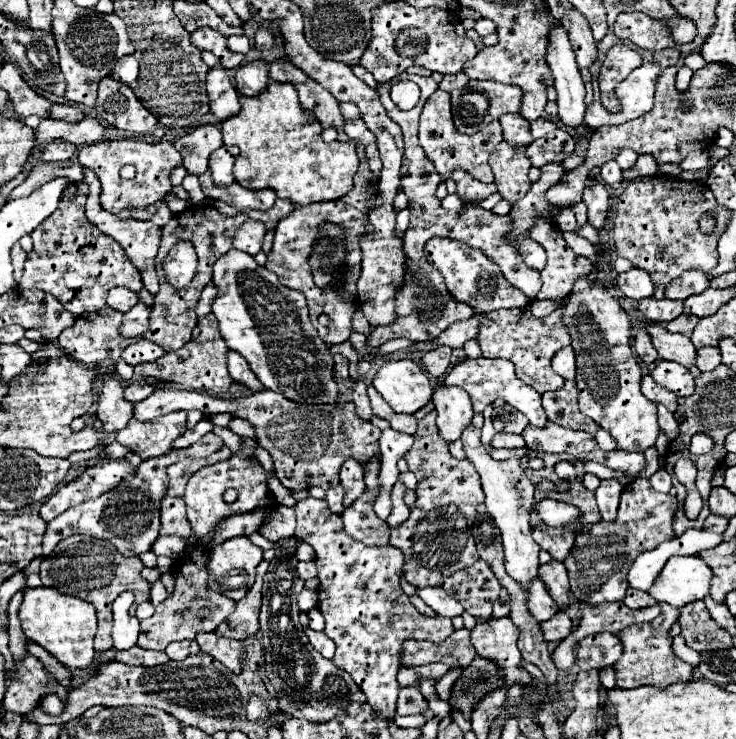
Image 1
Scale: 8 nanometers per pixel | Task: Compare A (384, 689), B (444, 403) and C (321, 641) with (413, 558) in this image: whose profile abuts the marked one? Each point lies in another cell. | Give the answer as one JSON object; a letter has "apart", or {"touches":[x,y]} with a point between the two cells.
{"A":{"touches":[402,555]},"B":{"touches":[437,428]},"C":"apart"}

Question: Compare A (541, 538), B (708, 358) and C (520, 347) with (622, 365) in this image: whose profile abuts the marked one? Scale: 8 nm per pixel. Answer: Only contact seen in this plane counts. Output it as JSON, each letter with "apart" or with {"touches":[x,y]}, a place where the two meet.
{"A":"apart","B":"apart","C":{"touches":[565,327]}}

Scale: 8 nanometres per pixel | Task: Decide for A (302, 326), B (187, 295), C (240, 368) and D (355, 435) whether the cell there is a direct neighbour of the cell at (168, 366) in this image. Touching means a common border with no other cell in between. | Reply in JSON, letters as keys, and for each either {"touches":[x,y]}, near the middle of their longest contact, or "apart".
{"A":{"touches":[219,331]},"B":{"touches":[178,348]},"C":{"touches":[227,367]},"D":{"touches":[203,392]}}

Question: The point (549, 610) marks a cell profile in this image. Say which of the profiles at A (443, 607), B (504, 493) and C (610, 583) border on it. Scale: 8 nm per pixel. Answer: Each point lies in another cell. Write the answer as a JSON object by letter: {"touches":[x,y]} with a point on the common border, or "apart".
{"A":"apart","B":{"touches":[529,581]},"C":"apart"}

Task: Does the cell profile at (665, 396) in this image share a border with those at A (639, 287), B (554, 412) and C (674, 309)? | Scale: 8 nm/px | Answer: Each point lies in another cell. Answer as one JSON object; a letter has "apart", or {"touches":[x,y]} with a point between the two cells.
{"A":"apart","B":"apart","C":"apart"}

